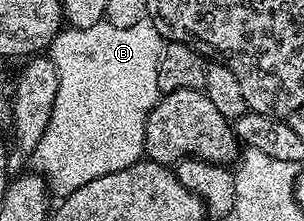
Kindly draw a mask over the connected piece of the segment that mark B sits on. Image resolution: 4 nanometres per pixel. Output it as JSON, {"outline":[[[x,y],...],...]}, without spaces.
{"outline":[[[149,18],[127,28],[105,22],[87,28],[67,27],[50,43],[48,60],[55,66],[59,86],[51,106],[47,129],[32,153],[32,168],[46,181],[55,197],[71,196],[80,190],[80,186],[88,186],[88,182],[104,178],[104,174],[124,170],[143,159],[148,114],[160,99],[156,82],[156,58],[160,58],[163,43],[162,35],[156,26],[152,26]]]}

